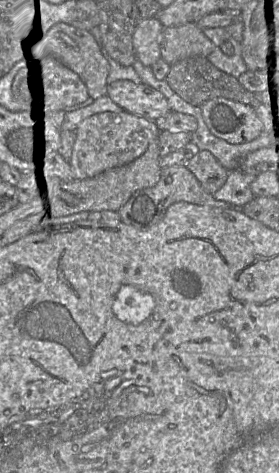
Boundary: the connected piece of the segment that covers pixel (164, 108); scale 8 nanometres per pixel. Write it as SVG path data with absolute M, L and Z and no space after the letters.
M115 81L108 85L106 96L123 110L151 121L171 111L167 98L160 91L143 82Z

